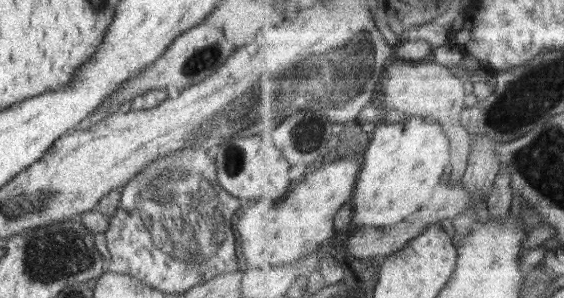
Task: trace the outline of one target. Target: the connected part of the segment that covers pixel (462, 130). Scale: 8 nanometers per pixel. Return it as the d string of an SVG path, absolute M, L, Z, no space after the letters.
M404 57L393 63L387 71L385 105L407 113L409 117L427 116L432 120L441 120L448 129L453 149L452 171L449 184L463 180L464 173L470 164L475 134L464 124L463 110L467 107L467 87L453 69L434 60L420 62L406 60Z

